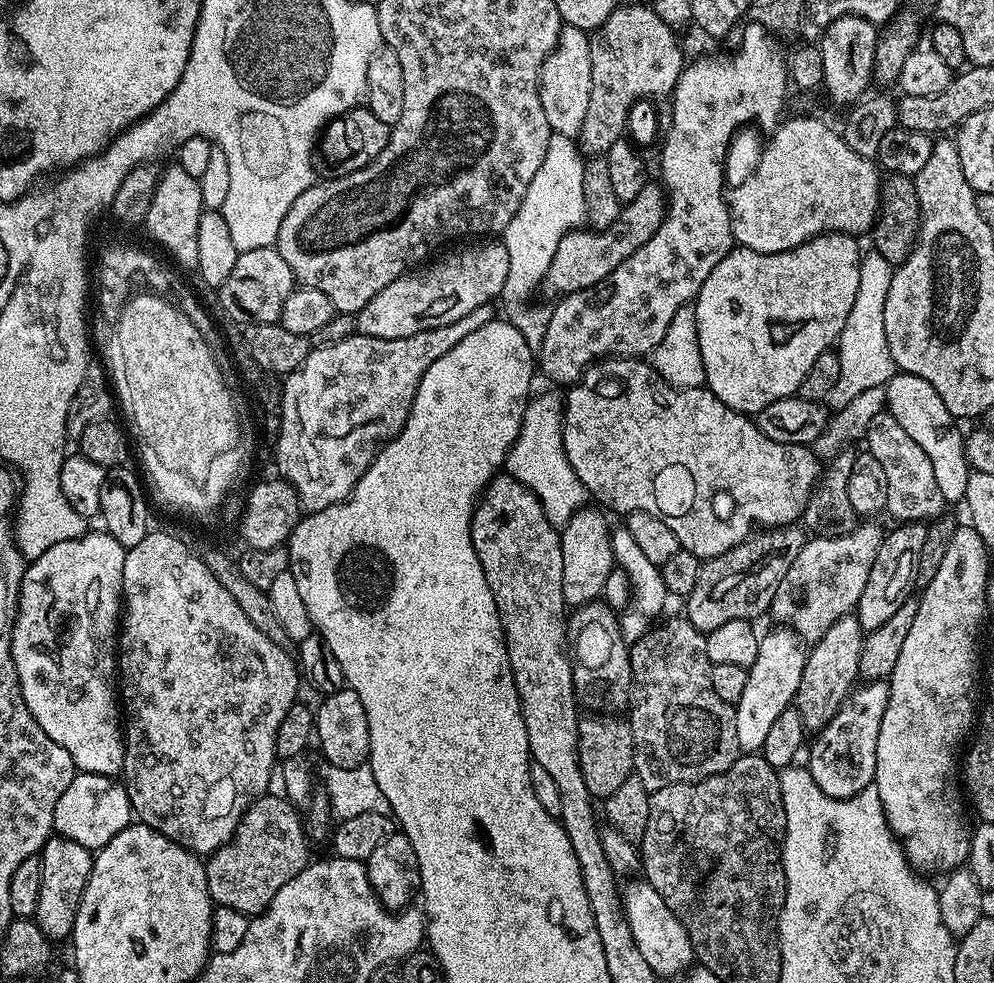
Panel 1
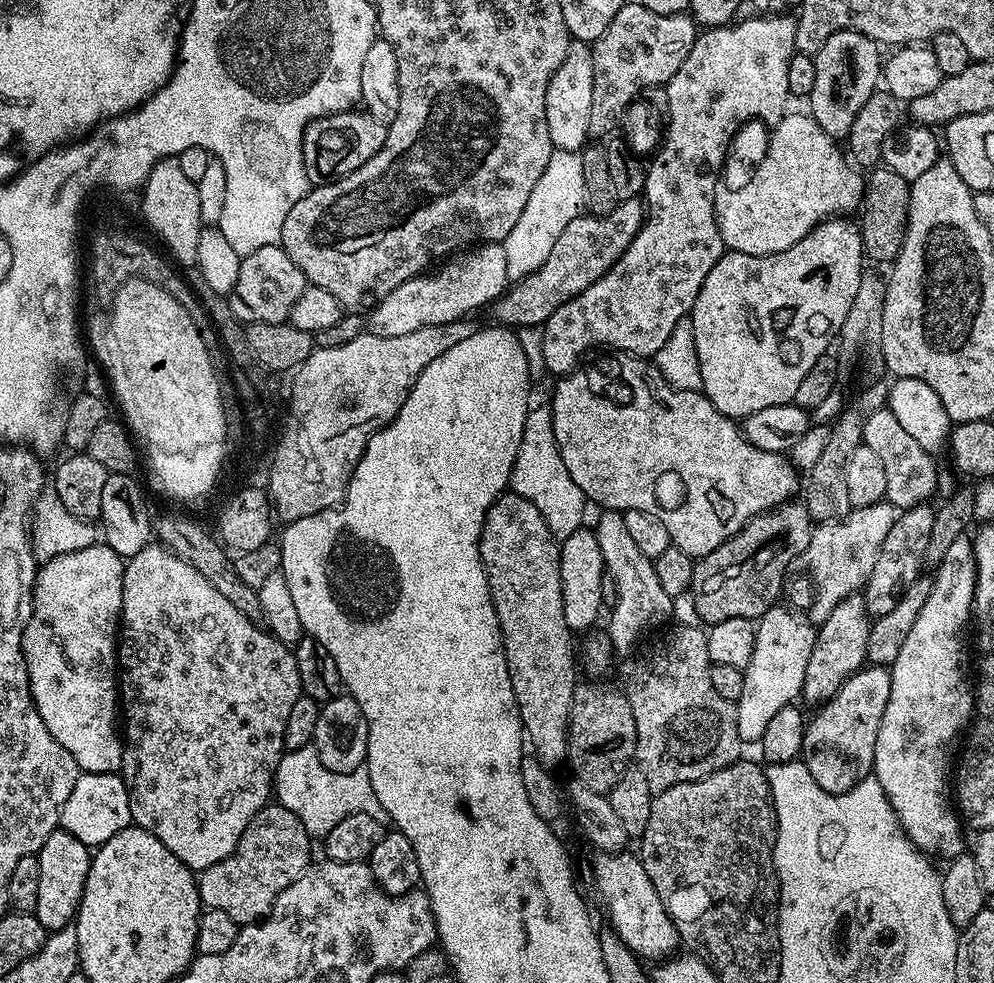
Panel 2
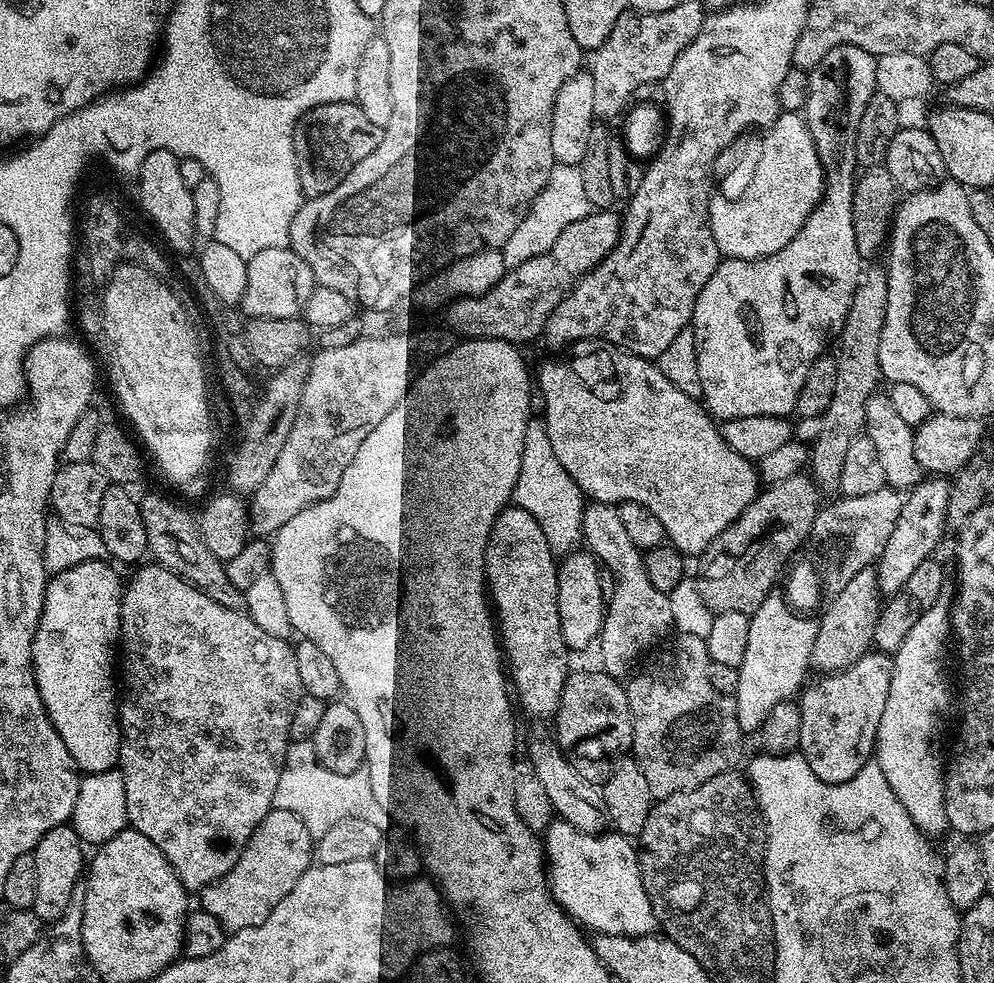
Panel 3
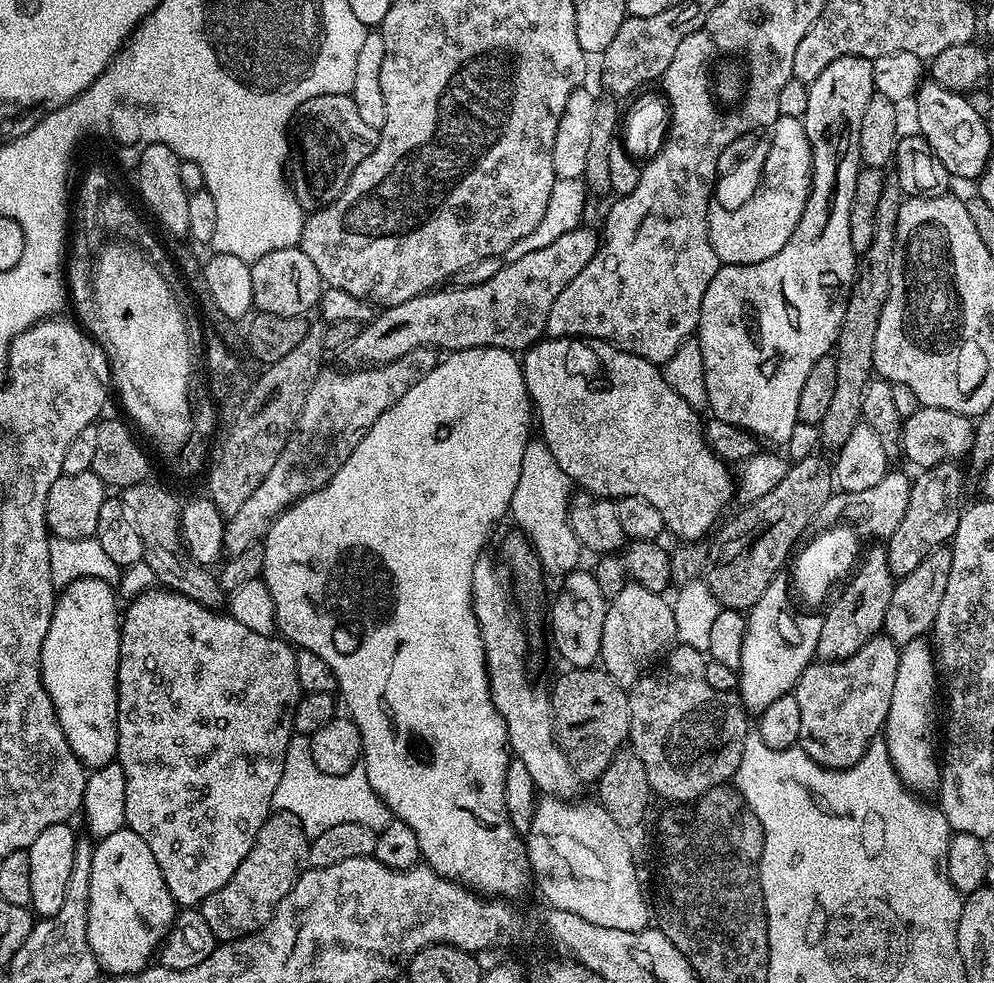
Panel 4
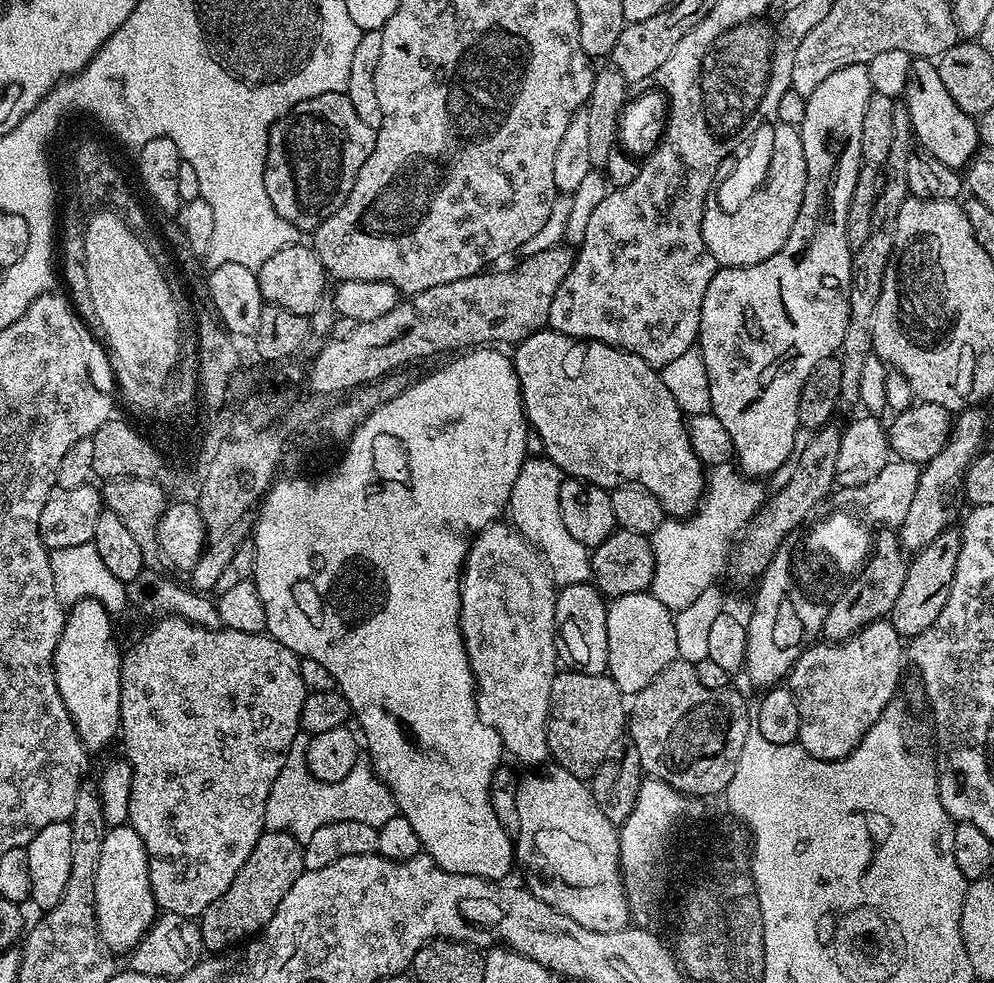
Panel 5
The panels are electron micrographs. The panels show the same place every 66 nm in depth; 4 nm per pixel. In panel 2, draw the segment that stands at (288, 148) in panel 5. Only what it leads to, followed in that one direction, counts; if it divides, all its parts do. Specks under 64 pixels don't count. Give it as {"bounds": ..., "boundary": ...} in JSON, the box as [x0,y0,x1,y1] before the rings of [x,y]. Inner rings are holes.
{"bounds":[302,110,387,185],"boundary":[[[363,110],[334,112],[331,116],[311,120],[302,138],[302,162],[309,185],[332,184],[358,170],[358,166],[370,162],[370,158],[374,158],[374,154],[382,150],[387,133],[387,124],[378,122]]]}

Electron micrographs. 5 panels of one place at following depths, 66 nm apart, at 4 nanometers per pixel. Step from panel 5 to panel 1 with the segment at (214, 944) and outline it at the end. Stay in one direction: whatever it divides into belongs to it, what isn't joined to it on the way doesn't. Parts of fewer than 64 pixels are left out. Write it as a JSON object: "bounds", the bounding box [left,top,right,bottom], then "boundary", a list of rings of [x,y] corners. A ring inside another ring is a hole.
{"bounds":[206,794,308,918],"boundary":[[[265,794],[259,796],[244,811],[234,834],[211,856],[207,857],[206,886],[210,890],[213,905],[230,907],[251,918],[270,906],[274,894],[290,882],[303,868],[308,867],[308,847],[302,816],[283,795]]]}

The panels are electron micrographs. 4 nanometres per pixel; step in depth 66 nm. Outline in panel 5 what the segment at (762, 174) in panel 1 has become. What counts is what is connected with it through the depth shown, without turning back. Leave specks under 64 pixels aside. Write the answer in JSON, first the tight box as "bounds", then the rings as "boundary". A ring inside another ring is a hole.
{"bounds":[702,123,808,267],"boundary":[[[777,123],[775,127],[773,158],[770,159],[768,176],[761,187],[733,213],[723,212],[717,206],[704,209],[702,238],[706,242],[706,250],[719,267],[754,266],[770,258],[770,254],[778,254],[786,238],[790,238],[794,218],[798,218],[798,210],[802,206],[808,163],[802,154],[799,127],[782,123]]]}

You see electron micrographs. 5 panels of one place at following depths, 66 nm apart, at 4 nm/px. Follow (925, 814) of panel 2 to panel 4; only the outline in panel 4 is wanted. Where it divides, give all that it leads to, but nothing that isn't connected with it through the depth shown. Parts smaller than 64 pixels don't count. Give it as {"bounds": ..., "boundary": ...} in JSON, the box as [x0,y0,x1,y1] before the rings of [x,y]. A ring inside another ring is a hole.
{"bounds":[882,638,940,794],"boundary":[[[924,638],[903,645],[882,739],[888,745],[896,773],[917,794],[935,793],[940,787],[938,740],[936,744],[936,684],[938,688],[938,660],[933,645]]]}

